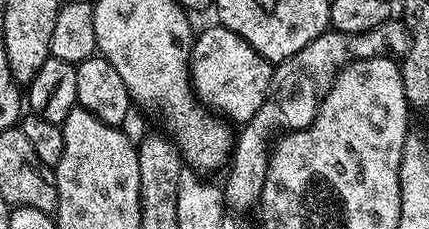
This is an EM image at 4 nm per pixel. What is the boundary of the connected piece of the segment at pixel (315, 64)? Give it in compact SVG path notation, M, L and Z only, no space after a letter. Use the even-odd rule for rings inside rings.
M388 19L383 21L383 25L375 25L363 33L339 33L332 29L324 31L319 37L315 37L315 41L311 41L311 45L303 45L299 53L274 66L267 97L255 117L242 124L234 138L228 168L230 171L222 186L224 204L230 210L235 210L232 212L245 213L241 211L247 211L252 206L254 208L260 202L268 167L269 142L274 138L273 132L288 133L310 127L331 85L335 85L339 73L348 63L364 59L404 60L410 45L413 44L413 36L410 28L404 22L401 24L399 19Z

